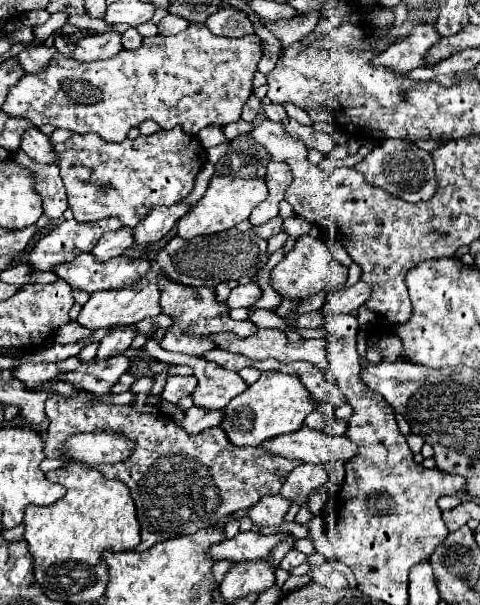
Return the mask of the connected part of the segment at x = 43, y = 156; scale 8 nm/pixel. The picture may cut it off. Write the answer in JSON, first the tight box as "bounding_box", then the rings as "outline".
{"bounding_box":[21,127,57,163],"outline":[[[29,127],[21,137],[21,149],[37,163],[55,163],[57,157],[53,153],[53,145],[47,135],[43,135],[37,127]]]}

